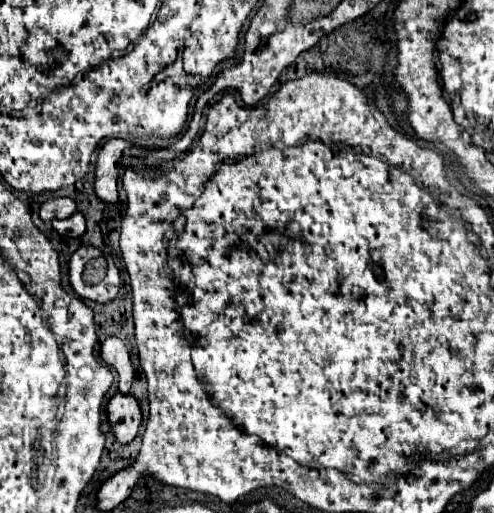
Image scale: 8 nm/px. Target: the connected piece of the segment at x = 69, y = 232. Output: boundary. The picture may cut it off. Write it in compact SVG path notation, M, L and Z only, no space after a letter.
M75 212L73 216L65 218L65 220L53 220L51 222L53 230L57 230L61 236L69 236L69 238L79 238L85 232L85 218L83 214Z

